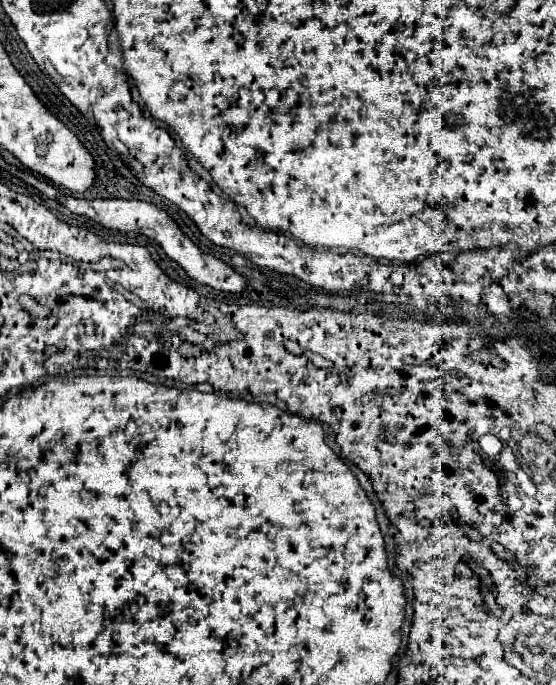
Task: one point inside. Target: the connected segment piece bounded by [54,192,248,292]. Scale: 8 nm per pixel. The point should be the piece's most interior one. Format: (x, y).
(136, 216)

